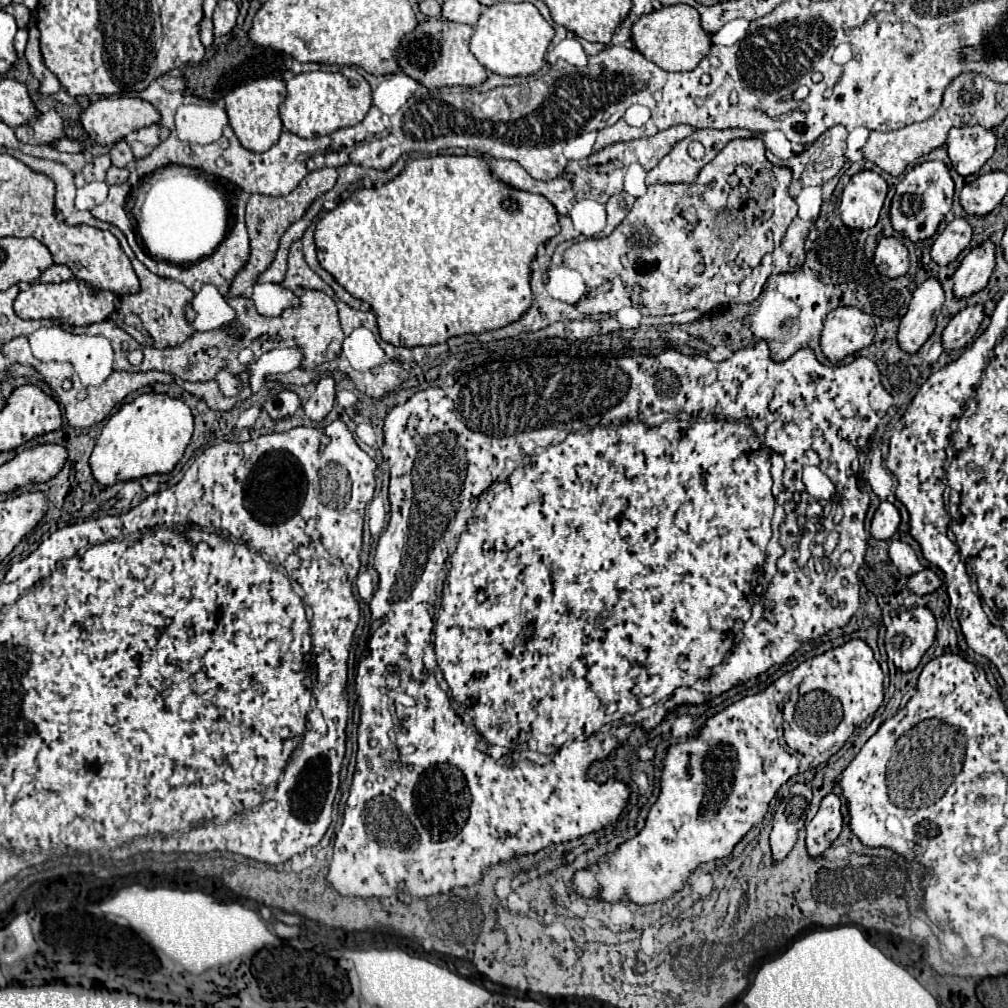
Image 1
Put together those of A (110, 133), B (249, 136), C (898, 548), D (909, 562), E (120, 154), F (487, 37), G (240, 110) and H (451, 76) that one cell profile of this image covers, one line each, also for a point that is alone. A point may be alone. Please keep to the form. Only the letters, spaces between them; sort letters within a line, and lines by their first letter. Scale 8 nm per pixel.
A
B G
C D
E
F
H

